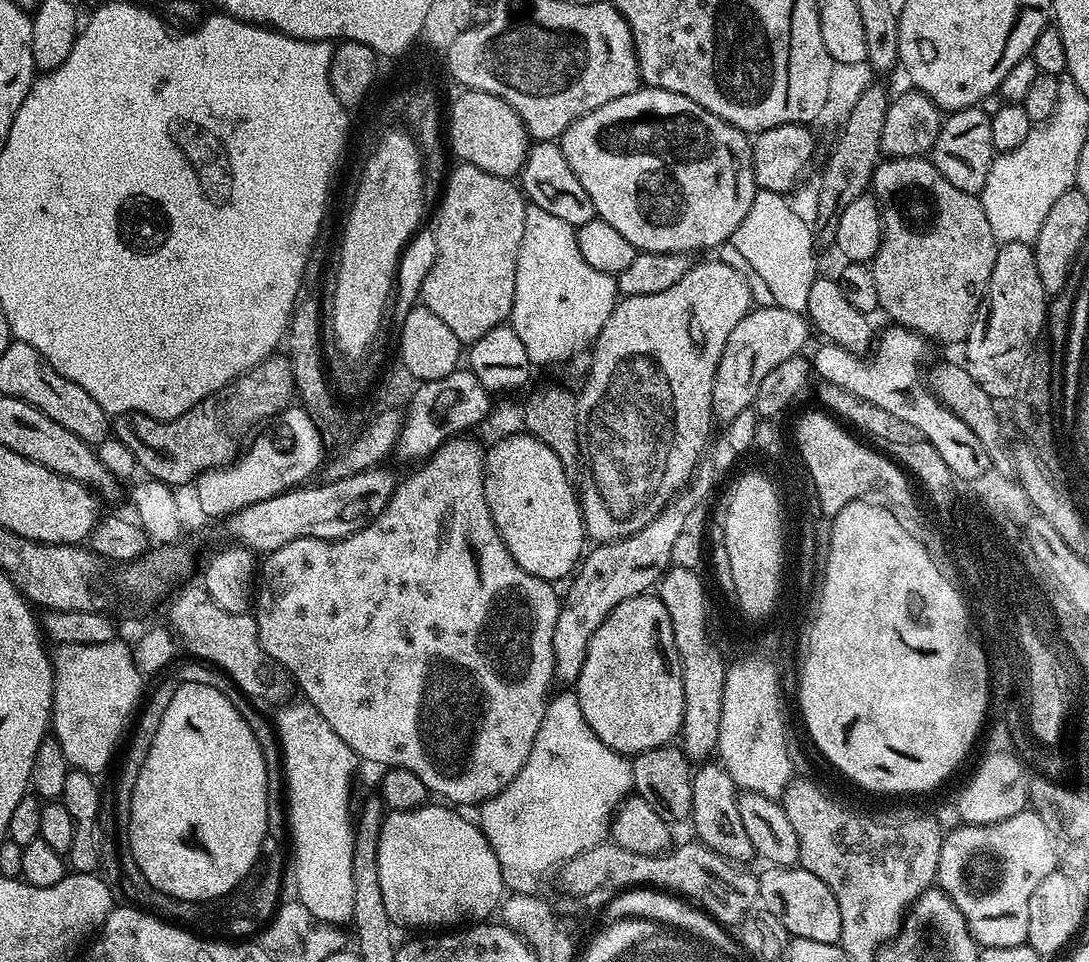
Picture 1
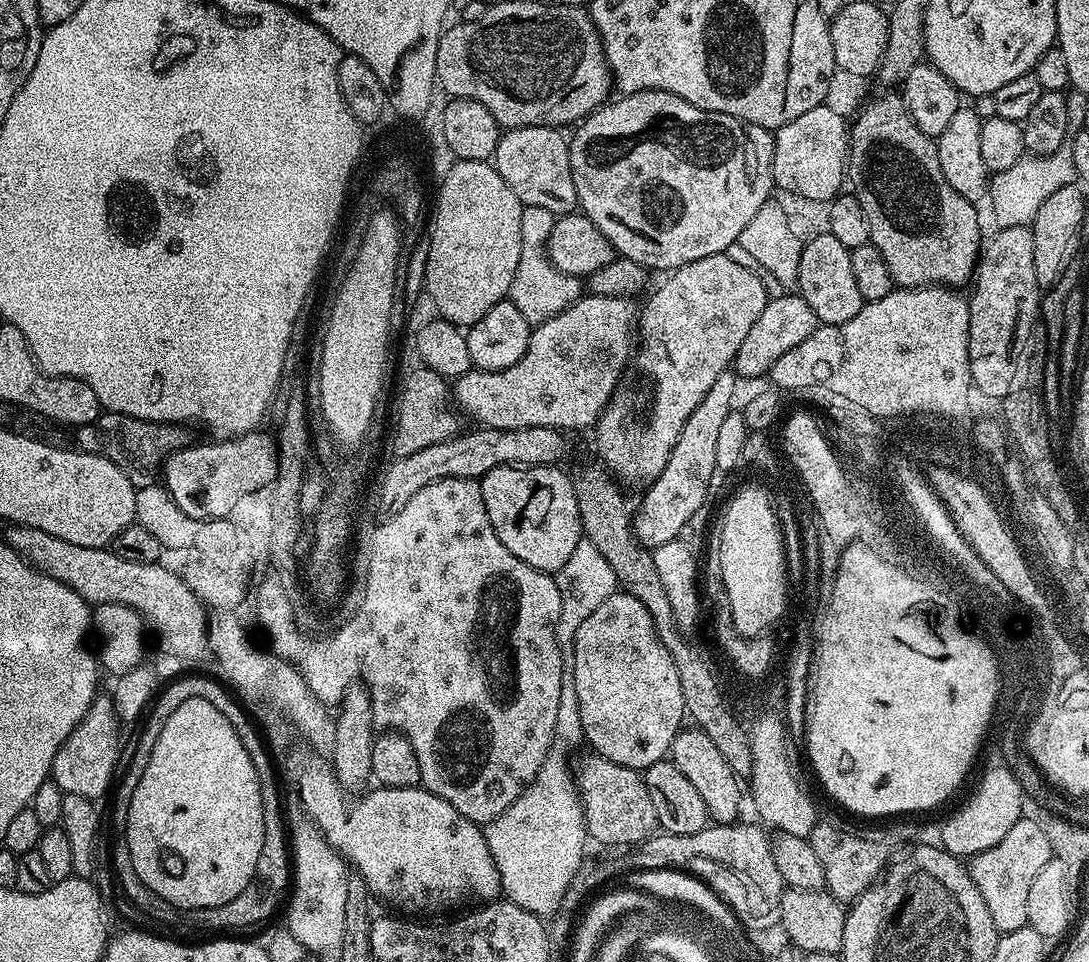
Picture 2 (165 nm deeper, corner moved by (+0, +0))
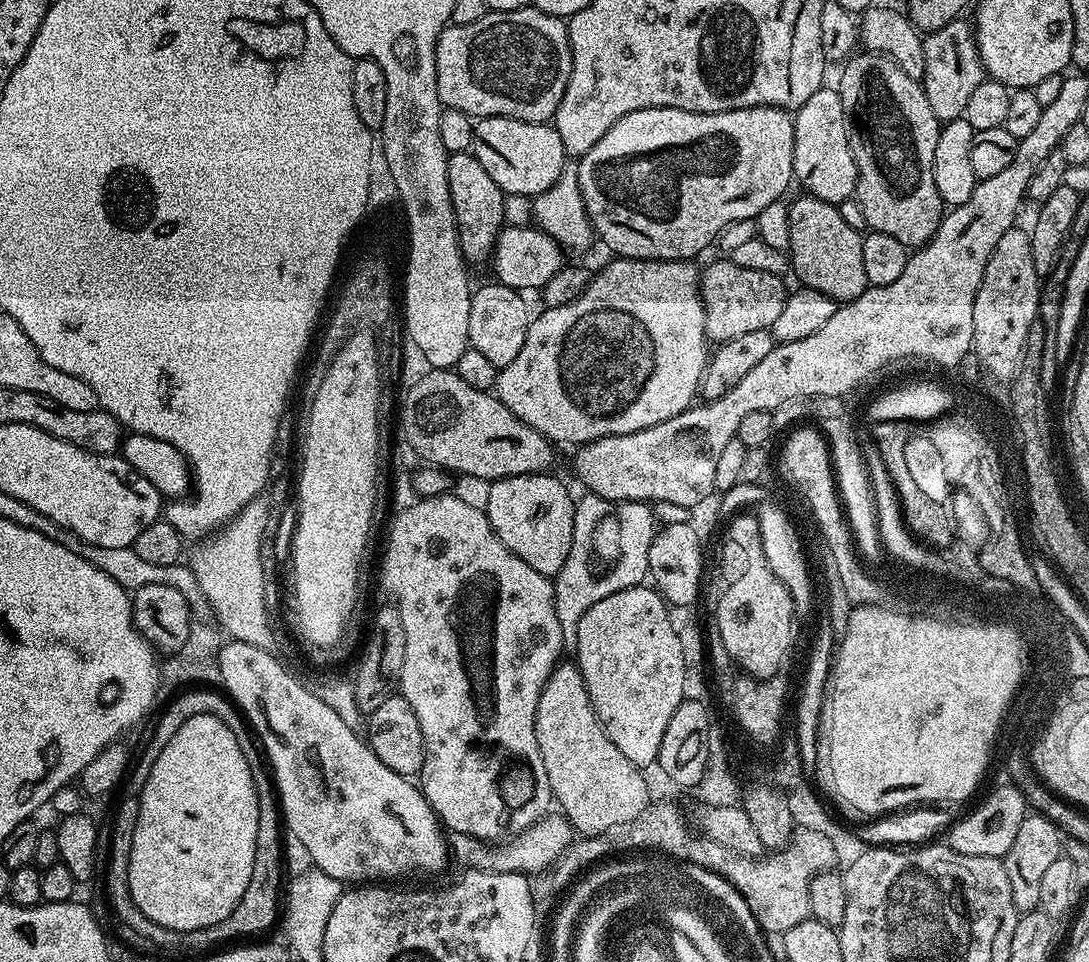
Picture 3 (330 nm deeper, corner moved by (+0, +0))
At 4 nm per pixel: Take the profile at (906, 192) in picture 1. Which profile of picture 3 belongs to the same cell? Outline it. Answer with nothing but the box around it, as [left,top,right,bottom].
[838,51,946,250]

